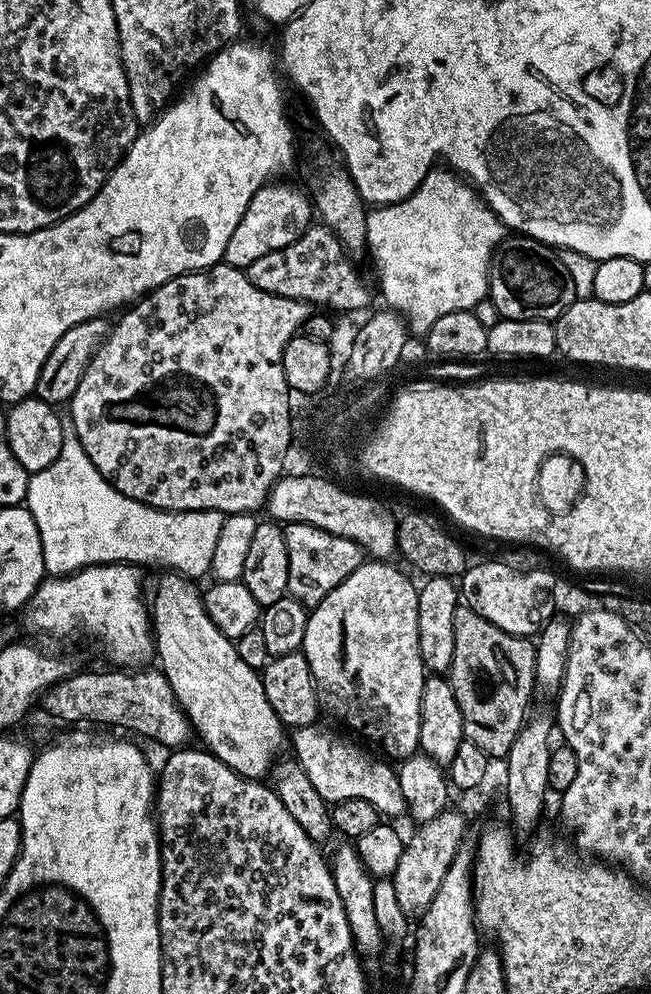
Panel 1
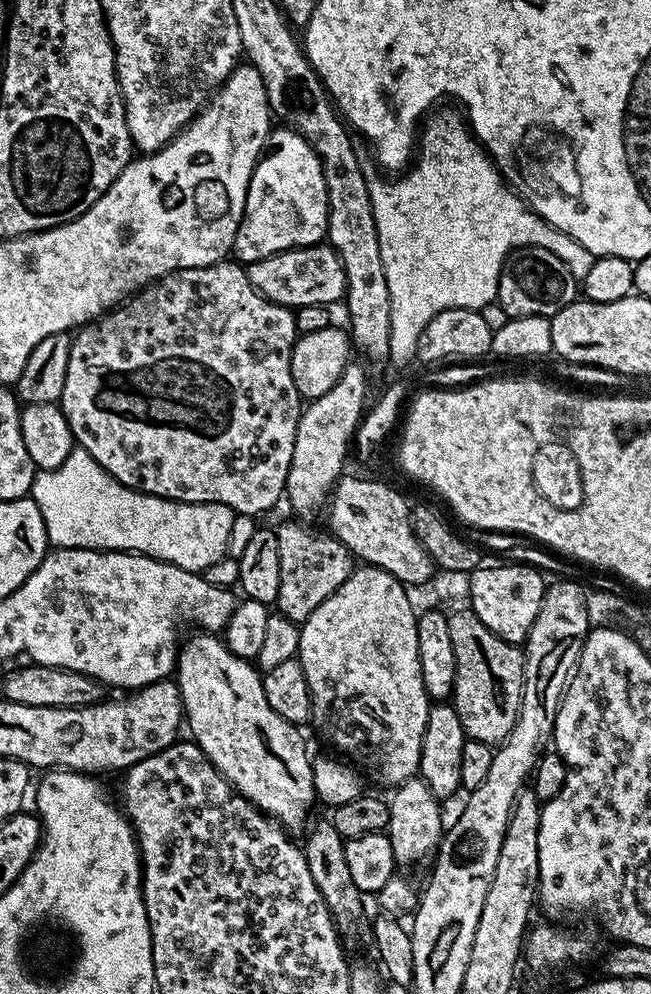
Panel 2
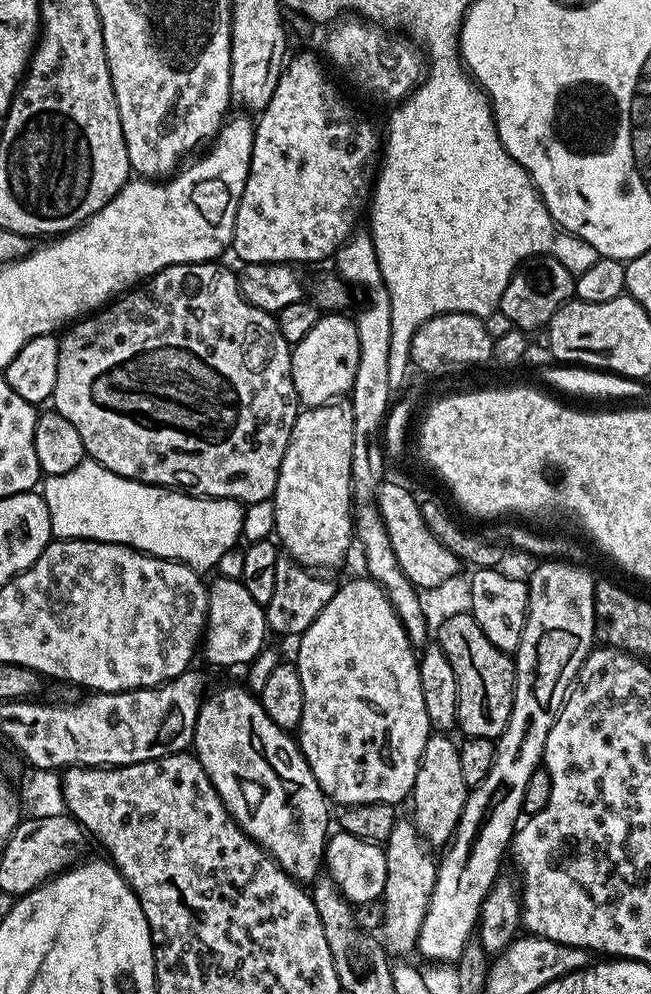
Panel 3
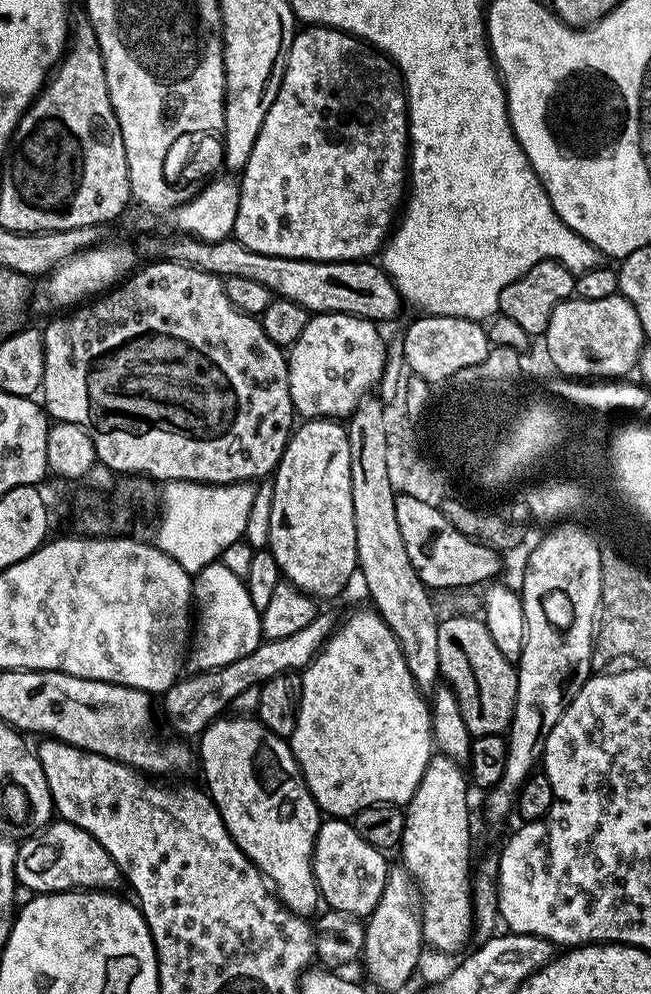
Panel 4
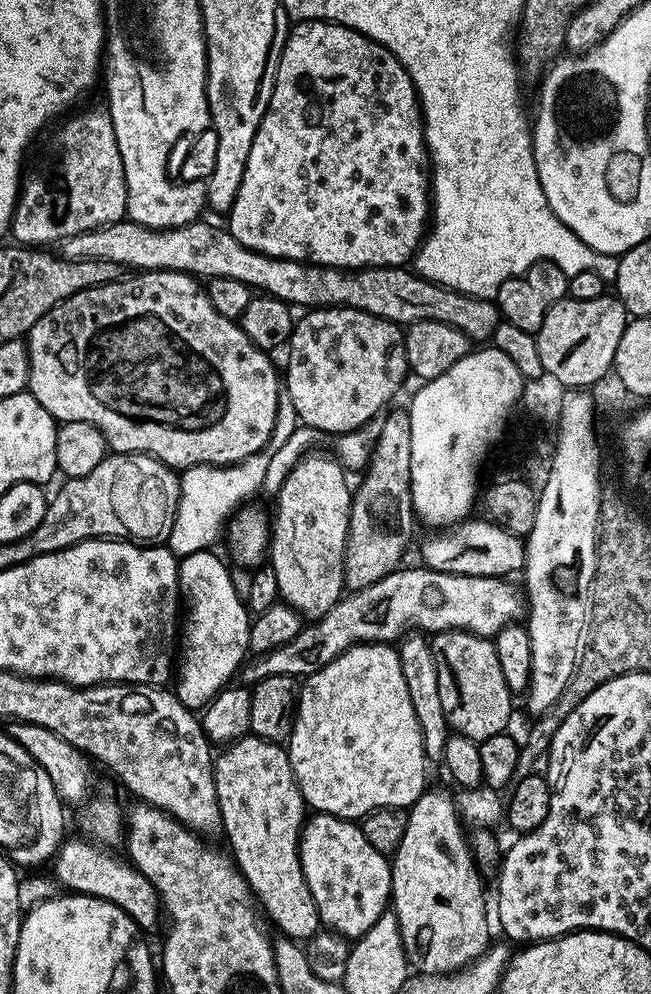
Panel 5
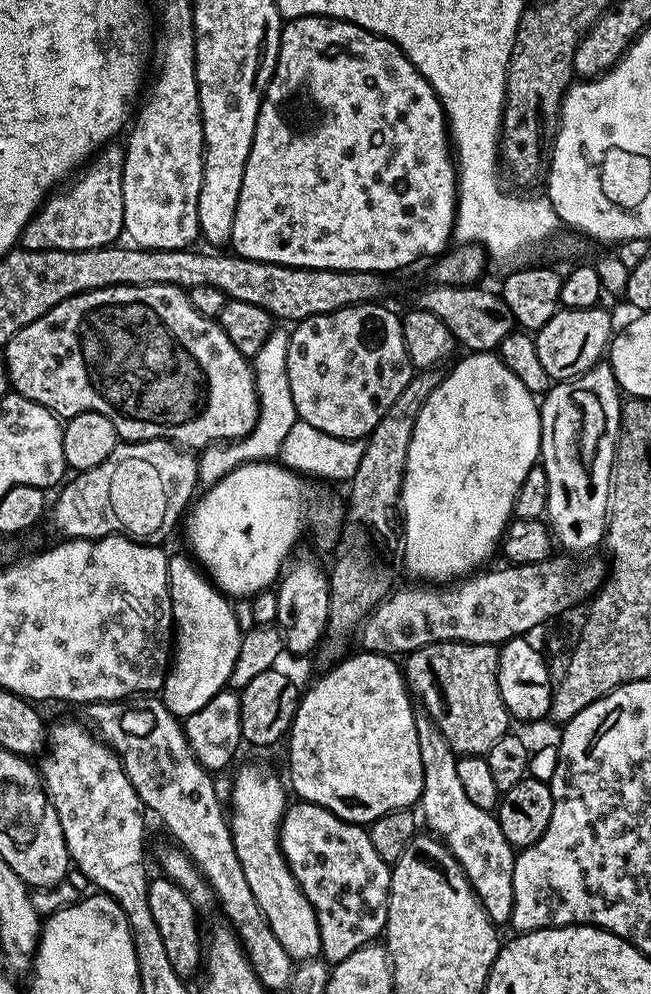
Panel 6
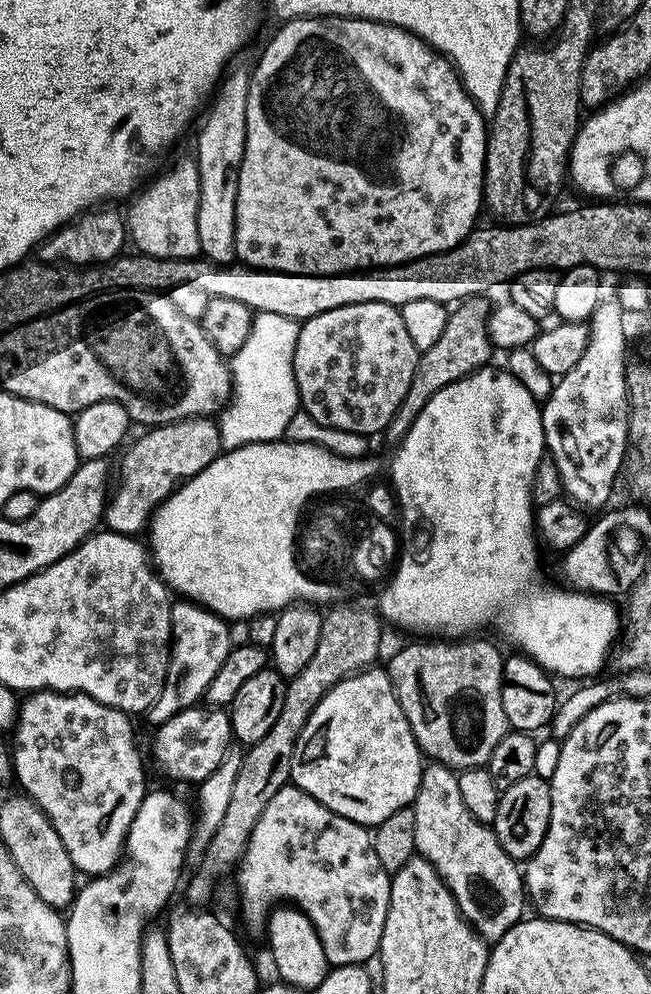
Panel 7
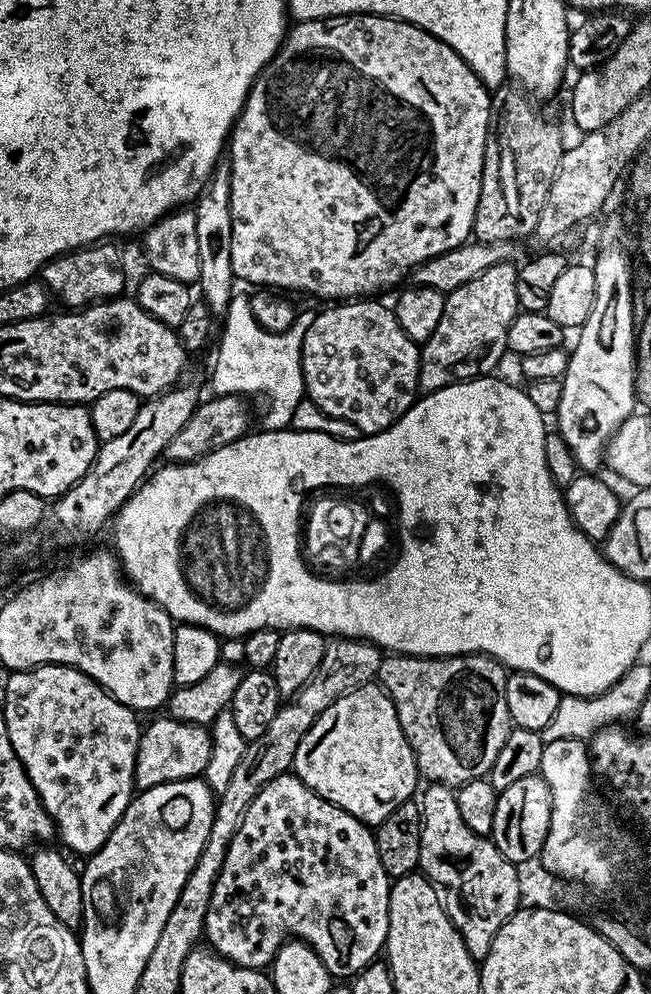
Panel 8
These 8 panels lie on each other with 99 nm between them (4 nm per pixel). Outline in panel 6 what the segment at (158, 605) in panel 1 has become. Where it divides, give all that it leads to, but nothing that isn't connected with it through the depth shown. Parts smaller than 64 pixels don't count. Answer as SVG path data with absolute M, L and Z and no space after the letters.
M244 764L234 772L230 797L234 850L238 850L238 862L242 862L250 891L258 898L258 906L262 906L262 914L266 914L266 922L270 922L270 930L282 942L286 954L293 962L314 960L321 955L318 918L280 849L280 823L290 803L285 781L281 780L264 764Z

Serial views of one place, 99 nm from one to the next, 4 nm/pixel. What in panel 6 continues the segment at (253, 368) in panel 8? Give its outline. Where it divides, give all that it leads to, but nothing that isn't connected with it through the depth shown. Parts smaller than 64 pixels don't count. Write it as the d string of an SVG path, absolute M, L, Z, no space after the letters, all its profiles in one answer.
M273 330L270 338L266 338L266 346L258 350L254 357L256 374L256 393L260 403L260 413L256 419L254 430L241 440L228 443L210 444L199 453L199 483L204 486L216 484L226 474L233 472L238 466L249 464L251 460L271 461L279 457L282 441L290 426L294 426L297 414L294 410L294 397L290 395L290 378L286 378L286 350L288 349L287 331Z

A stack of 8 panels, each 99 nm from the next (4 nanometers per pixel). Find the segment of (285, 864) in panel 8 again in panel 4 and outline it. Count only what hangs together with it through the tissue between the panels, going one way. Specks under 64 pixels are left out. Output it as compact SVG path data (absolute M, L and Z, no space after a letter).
M344 818L325 819L316 835L316 845L312 855L312 869L320 887L321 901L325 905L328 904L327 907L331 911L342 912L355 918L366 918L372 913L374 906L378 906L378 898L382 898L382 886L386 886L390 864L384 860L387 860L385 853L370 846L370 842L366 842L366 838L358 834L355 823Z

